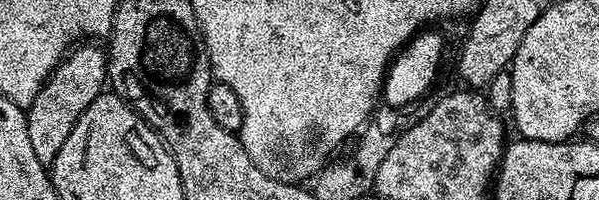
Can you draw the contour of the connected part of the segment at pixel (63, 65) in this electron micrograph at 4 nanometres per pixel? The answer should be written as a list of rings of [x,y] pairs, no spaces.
[[[82,44],[71,49],[50,73],[49,79],[43,82],[36,100],[32,100],[32,104],[26,110],[28,140],[32,140],[36,160],[44,164],[53,164],[64,140],[68,140],[68,132],[72,132],[84,108],[88,108],[88,104],[92,104],[92,100],[96,100],[96,96],[100,96],[107,89],[108,54],[103,47],[101,50],[98,46],[101,45]]]

